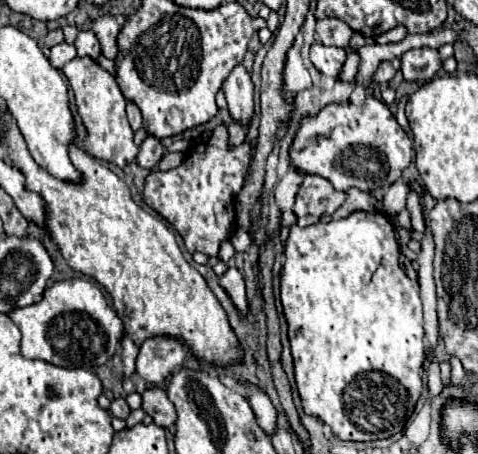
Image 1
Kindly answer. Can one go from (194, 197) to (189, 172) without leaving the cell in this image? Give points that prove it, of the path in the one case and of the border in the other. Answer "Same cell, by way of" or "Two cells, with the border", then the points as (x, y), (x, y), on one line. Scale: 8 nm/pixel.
Same cell, by way of (193, 190)

